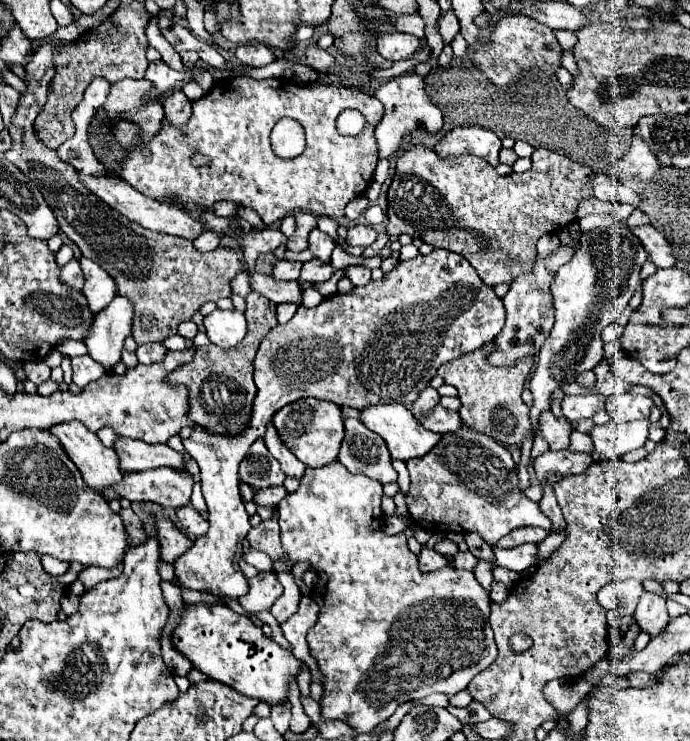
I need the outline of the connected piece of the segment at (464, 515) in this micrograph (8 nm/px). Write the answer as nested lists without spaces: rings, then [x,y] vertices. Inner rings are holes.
[[[465,426],[445,434],[429,454],[407,460],[411,488],[405,502],[413,522],[431,532],[479,532],[489,544],[521,526],[539,526],[549,532],[551,520],[541,512],[537,502],[519,492],[519,482],[509,480],[517,472],[505,470],[505,466],[513,466],[511,454],[493,438]]]

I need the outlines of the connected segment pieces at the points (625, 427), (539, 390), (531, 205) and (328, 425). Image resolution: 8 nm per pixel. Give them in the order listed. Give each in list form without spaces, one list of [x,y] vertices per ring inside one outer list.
[[[651,414],[649,420],[633,420],[633,422],[607,422],[603,426],[595,426],[591,432],[593,440],[593,460],[615,460],[625,452],[637,450],[645,444],[649,436],[649,424],[659,422],[661,414]]]
[[[627,224],[611,228],[595,228],[581,234],[581,248],[565,262],[551,284],[555,296],[555,326],[545,340],[535,372],[529,380],[529,390],[534,396],[530,418],[536,434],[539,433],[538,419],[543,410],[550,409],[549,395],[565,384],[575,382],[575,374],[581,374],[603,358],[601,332],[629,304],[635,288],[639,286],[639,272],[647,260],[645,248],[637,242],[637,236]]]
[[[423,146],[407,150],[403,158],[397,160],[397,172],[387,192],[387,234],[409,234],[413,238],[423,238],[423,242],[435,248],[445,248],[465,256],[489,286],[511,284],[517,274],[533,270],[533,262],[537,260],[537,240],[543,234],[559,232],[573,222],[581,200],[593,196],[593,170],[589,170],[589,166],[581,166],[579,162],[545,148],[535,149],[531,159],[532,168],[527,172],[499,176],[493,166],[477,156],[439,160],[433,150]]]
[[[301,398],[297,402],[291,402],[289,406],[283,406],[273,416],[273,424],[277,426],[277,432],[281,434],[281,440],[285,446],[309,468],[321,468],[333,460],[337,460],[345,426],[343,426],[343,414],[341,408],[333,402],[317,400],[317,398]]]

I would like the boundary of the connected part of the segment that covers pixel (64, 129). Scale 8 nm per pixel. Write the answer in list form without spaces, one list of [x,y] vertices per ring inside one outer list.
[[[133,2],[131,6],[121,4],[105,22],[97,28],[85,32],[75,44],[69,44],[59,52],[53,60],[57,72],[53,78],[53,90],[47,96],[47,104],[39,112],[35,120],[37,138],[45,142],[45,146],[57,150],[67,138],[75,134],[75,124],[71,120],[73,108],[83,100],[83,92],[95,76],[107,78],[111,84],[123,78],[143,78],[149,66],[145,58],[147,38],[145,38],[145,24],[148,24],[151,14],[141,2]]]

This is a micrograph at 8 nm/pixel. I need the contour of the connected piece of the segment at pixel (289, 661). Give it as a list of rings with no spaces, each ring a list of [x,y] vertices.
[[[221,604],[187,606],[173,632],[173,644],[209,678],[235,688],[239,694],[267,702],[269,706],[287,704],[289,684],[303,670],[303,662],[299,662],[291,650],[285,650],[275,640],[267,638],[247,616],[235,614]]]

